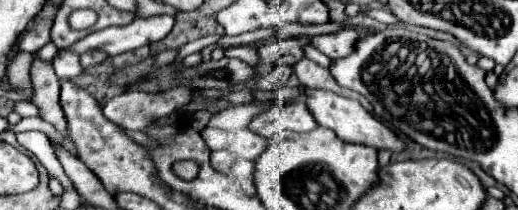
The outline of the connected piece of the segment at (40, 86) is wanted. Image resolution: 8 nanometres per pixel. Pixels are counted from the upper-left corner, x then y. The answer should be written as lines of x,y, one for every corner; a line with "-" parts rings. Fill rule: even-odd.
33,60
31,78
33,78
33,88
35,88
33,104
39,108
39,118
53,124
55,130
63,136
63,148
71,152
73,156
77,156
73,140
69,138
65,112
61,110
61,104
59,104
59,78
53,72
53,66
49,62

